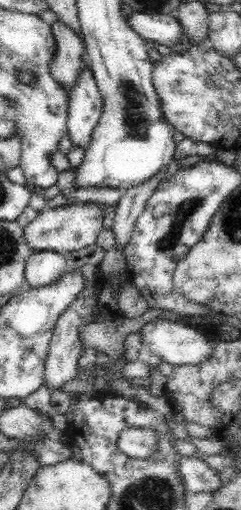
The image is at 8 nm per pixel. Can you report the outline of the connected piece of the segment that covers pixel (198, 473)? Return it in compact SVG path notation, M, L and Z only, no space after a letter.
M181 456L178 474L185 484L186 493L213 492L222 483L217 472L204 460Z

